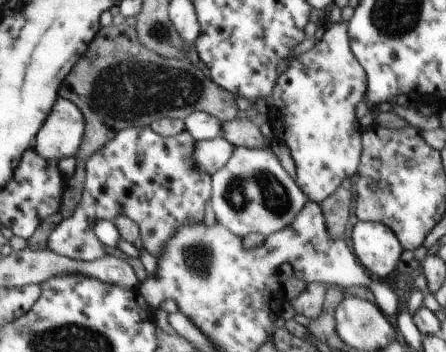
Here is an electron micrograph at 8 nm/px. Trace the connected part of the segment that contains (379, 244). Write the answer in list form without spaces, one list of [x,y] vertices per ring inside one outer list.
[[[358,221],[352,228],[351,247],[367,271],[386,278],[401,255],[400,242],[390,226],[382,222]]]

